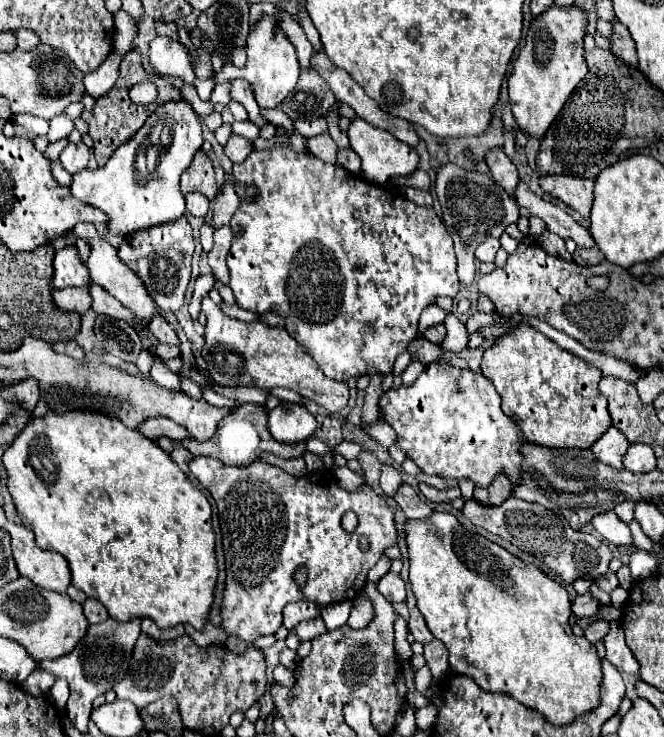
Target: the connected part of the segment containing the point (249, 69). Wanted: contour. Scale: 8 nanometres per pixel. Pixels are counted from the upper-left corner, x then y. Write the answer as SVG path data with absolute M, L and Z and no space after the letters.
M264 16L258 24L256 30L250 32L248 40L246 40L246 66L244 68L236 68L236 66L224 66L220 70L220 74L224 74L226 78L244 78L254 92L254 98L258 102L260 108L278 108L282 104L282 100L294 90L298 76L300 76L300 66L298 66L298 58L294 52L294 46L290 44L290 40L274 28L274 16Z

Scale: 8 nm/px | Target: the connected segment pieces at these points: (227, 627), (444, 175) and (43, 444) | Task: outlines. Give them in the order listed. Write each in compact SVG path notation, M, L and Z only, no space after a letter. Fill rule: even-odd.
M206 456L194 458L190 462L190 472L212 494L212 498L216 500L216 506L218 506L218 516L220 516L220 526L222 526L222 544L224 544L224 554L226 554L226 590L224 590L224 602L222 602L222 628L224 628L224 632L228 636L238 636L238 638L242 638L248 644L254 642L258 636L270 636L270 634L274 634L282 626L282 608L286 604L290 604L290 602L308 600L308 602L314 602L316 606L322 608L322 606L336 604L336 602L352 602L352 600L356 600L362 594L362 588L366 586L368 570L384 556L384 550L390 548L390 546L394 546L396 540L398 540L398 528L396 528L396 520L394 520L396 508L388 506L386 500L380 494L376 494L370 486L362 486L358 492L348 492L348 490L340 488L334 472L320 470L320 472L308 472L308 474L304 474L300 478L294 478L292 474L284 472L282 468L266 464L262 460L254 460L254 464L248 464L246 468L234 468L234 466L222 464L216 458L206 458ZM348 510L352 510L358 516L358 526L356 526L354 532L346 532L342 528L342 516ZM360 536L366 536L370 540L370 550L368 552L360 550L360 546L358 546L358 538ZM298 568L306 568L306 584L304 586L298 586L298 582L294 580L294 574L296 574Z
M444 164L436 170L436 198L442 206L442 220L454 240L454 250L458 258L458 278L462 284L470 284L476 274L474 250L488 236L500 238L508 224L520 218L518 202L504 192L500 184L494 182L490 174L478 170L466 170L456 164Z
M48 412L44 418L30 418L26 428L18 434L18 438L12 442L12 446L4 452L2 462L8 470L8 490L14 498L14 504L18 508L18 516L22 524L32 528L36 534L36 544L42 550L54 550L60 552L72 572L72 584L82 590L88 598L100 600L108 614L114 620L130 622L134 618L150 618L158 624L158 628L174 628L178 624L192 624L196 630L202 630L204 624L210 620L210 608L214 602L214 588L218 578L218 562L214 554L214 530L212 530L212 512L206 496L190 484L186 474L176 466L176 462L158 446L150 444L148 438L144 438L138 430L130 430L120 420L110 420L110 416L102 416L98 412Z

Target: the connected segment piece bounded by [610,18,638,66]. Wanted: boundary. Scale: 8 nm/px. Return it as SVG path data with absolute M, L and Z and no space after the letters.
M614 18L614 24L612 24L612 36L610 36L610 46L612 46L612 52L626 64L630 66L636 66L638 64L638 58L636 58L636 52L634 52L634 40L630 38L628 30L620 24L620 20Z

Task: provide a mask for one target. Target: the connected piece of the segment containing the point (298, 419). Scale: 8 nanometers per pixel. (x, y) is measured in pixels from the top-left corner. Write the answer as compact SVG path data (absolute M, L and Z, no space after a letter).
M284 402L268 412L268 432L276 442L306 442L316 432L316 418L298 404Z

